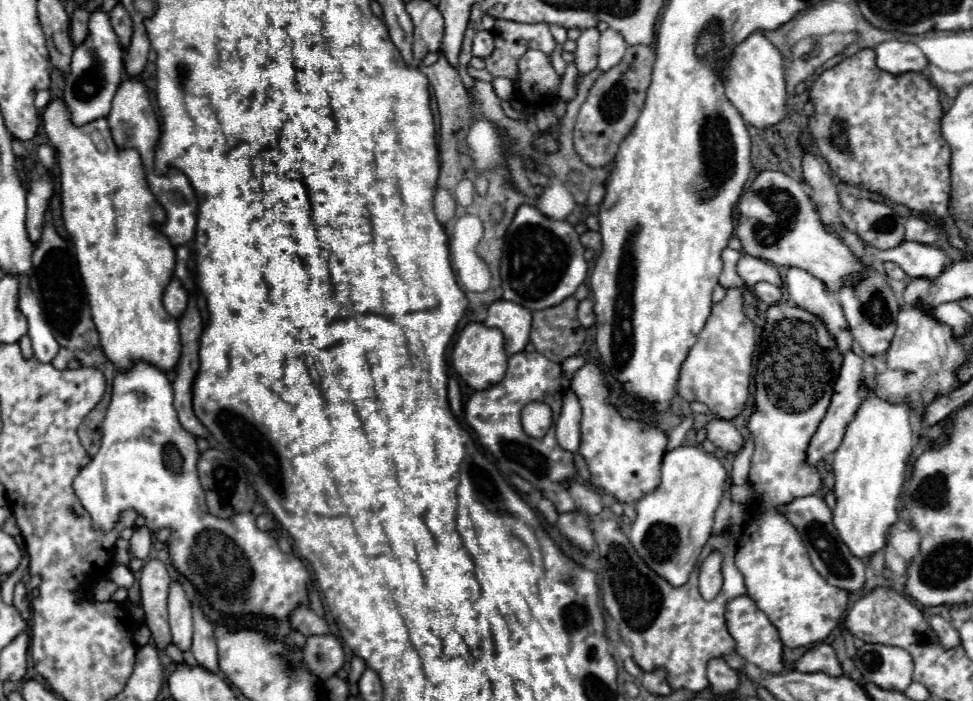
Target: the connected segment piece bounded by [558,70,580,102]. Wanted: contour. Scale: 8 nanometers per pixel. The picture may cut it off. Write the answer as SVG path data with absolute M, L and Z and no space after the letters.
M576 70L576 80L562 80L560 90L558 90L558 98L560 98L560 100L570 102L570 100L574 100L574 98L576 98L576 94L578 94L578 90L576 90L578 76L580 76L580 72Z

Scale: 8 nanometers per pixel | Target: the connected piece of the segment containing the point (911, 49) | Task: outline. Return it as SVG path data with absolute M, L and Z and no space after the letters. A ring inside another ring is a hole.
M888 40L876 46L876 64L890 74L924 72L928 68L928 58L914 42Z

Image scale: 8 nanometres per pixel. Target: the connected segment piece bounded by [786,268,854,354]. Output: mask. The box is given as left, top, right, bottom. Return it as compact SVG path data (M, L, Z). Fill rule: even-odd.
M802 268L788 270L786 286L788 286L790 300L798 308L818 316L824 322L840 354L846 354L848 350L854 348L852 346L854 340L852 340L852 334L848 332L848 322L842 314L842 306L836 300L836 294L832 294L818 278L814 278Z

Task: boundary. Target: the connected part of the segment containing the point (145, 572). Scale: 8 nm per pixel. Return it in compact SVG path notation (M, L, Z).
M152 560L142 568L140 590L142 590L142 608L144 608L144 624L152 632L152 640L156 648L166 650L170 644L170 626L168 626L168 588L170 576L162 562Z

